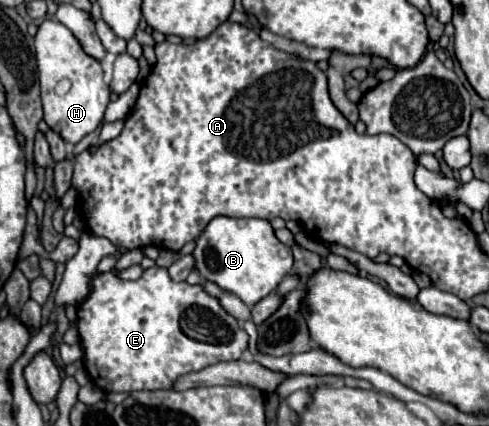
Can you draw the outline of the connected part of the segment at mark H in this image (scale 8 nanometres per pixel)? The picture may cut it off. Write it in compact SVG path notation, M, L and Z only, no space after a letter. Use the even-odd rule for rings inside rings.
M51 18L43 20L43 24L39 26L39 32L35 36L35 50L45 122L65 142L77 144L83 136L93 132L103 122L103 114L109 104L111 90L103 80L101 64L83 52L81 44L75 40L69 28ZM65 82L69 84L67 92Z

